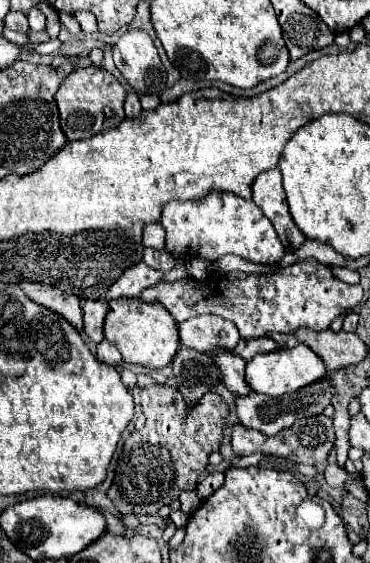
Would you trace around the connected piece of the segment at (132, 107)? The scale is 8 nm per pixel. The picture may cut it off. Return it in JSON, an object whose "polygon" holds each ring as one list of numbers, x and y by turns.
{"polygon":[[130,92,130,94,126,96,124,110,126,110,126,116,128,116,128,118,136,118,136,116,140,116,142,106,140,106,140,102,138,102,138,96,136,96,136,94,132,94,132,92]]}

